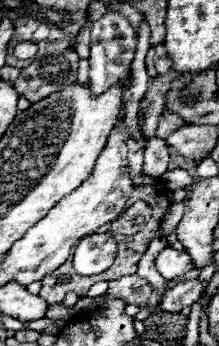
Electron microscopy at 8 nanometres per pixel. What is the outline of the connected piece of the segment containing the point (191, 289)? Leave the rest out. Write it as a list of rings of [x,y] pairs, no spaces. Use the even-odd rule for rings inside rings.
[[[185,280],[163,296],[159,308],[163,312],[181,312],[183,308],[195,304],[201,298],[201,292],[203,292],[203,284],[199,280]]]

